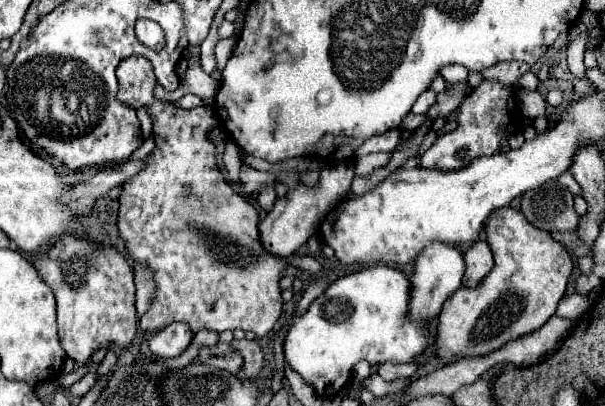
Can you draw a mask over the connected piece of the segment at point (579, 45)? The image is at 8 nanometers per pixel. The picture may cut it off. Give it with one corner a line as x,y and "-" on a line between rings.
572,32
572,38
570,38
570,44
566,46
568,50
568,68
570,72
574,72
578,78
584,78
584,50
586,50
586,44
588,44
588,34
578,34
578,32

